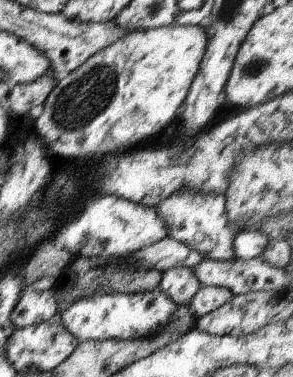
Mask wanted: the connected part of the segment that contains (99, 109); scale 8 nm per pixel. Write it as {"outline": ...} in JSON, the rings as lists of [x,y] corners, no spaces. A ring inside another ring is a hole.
{"outline":[[[173,23],[144,31],[129,31],[121,35],[117,40],[95,52],[94,55],[84,60],[83,64],[68,72],[63,79],[54,84],[54,87],[48,92],[47,98],[43,102],[43,112],[34,120],[34,134],[37,134],[37,138],[42,140],[47,152],[53,152],[55,156],[63,156],[63,158],[89,158],[91,154],[99,154],[101,156],[101,154],[111,154],[111,152],[117,152],[117,150],[119,150],[117,153],[121,154],[123,150],[131,148],[135,142],[141,142],[141,140],[153,136],[155,132],[159,132],[161,128],[165,128],[167,122],[175,116],[177,108],[185,100],[190,84],[199,70],[199,63],[205,52],[208,37],[201,23],[197,25]]]}

